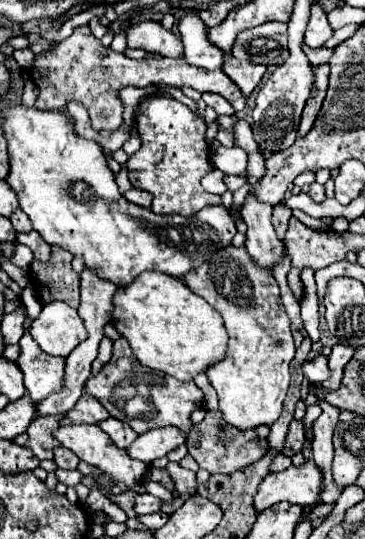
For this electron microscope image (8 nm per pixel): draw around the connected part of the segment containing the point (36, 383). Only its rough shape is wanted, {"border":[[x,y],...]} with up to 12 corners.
{"border":[[29,331],[18,368],[34,402],[62,388],[64,358],[46,354]]}

